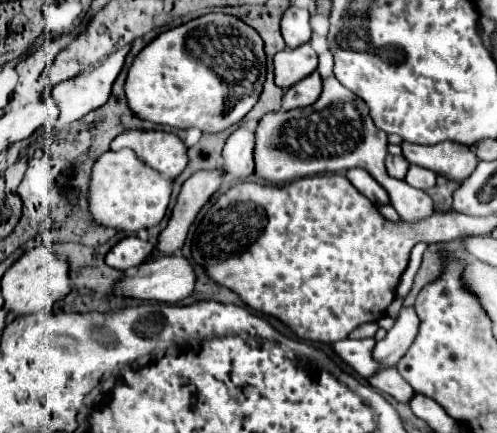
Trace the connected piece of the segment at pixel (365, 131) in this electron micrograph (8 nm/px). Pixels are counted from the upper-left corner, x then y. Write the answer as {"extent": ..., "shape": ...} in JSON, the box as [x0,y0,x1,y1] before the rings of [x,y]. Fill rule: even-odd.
{"extent":[256,77,434,223],"shape":[[[328,77],[324,79],[322,95],[312,107],[264,115],[256,127],[256,173],[274,185],[280,185],[300,177],[362,167],[388,191],[390,205],[398,211],[402,221],[414,223],[430,217],[434,213],[432,199],[424,191],[418,191],[404,180],[391,178],[387,174],[384,162],[388,155],[388,136],[374,127],[370,115],[364,113],[362,107],[366,107],[362,99],[342,87],[334,77]]]}

